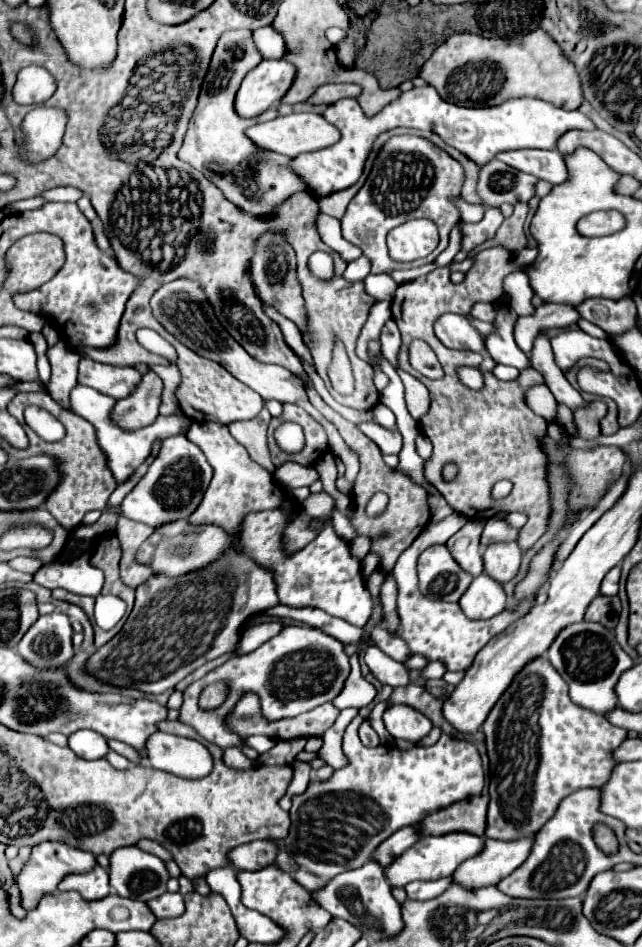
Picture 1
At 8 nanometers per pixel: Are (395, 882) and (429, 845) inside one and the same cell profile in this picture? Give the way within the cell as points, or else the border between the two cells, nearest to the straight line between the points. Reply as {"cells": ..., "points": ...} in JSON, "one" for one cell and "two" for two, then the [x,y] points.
{"cells":"one","points":[[426,861]]}

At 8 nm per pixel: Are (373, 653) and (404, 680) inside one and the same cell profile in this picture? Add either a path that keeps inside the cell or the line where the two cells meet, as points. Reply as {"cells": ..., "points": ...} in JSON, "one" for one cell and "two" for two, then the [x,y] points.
{"cells":"one","points":[[395,678]]}

